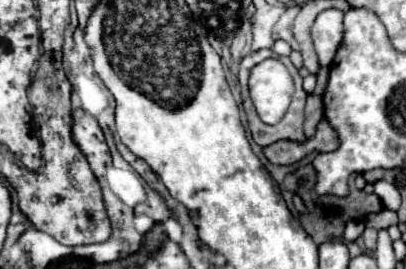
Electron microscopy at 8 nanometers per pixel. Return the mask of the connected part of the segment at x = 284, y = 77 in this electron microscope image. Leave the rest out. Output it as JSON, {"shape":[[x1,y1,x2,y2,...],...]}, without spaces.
{"shape":[[250,74,250,96,264,124,278,124,290,106,294,84,290,74]]}

